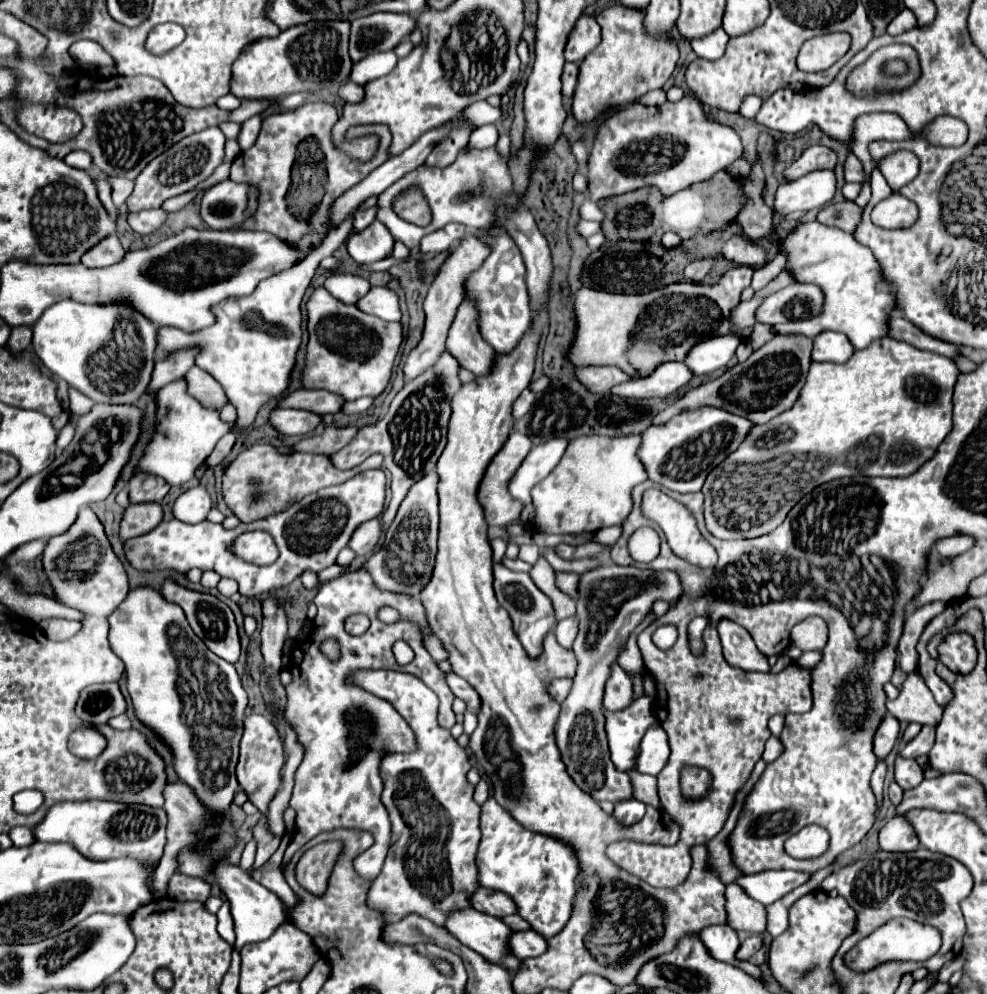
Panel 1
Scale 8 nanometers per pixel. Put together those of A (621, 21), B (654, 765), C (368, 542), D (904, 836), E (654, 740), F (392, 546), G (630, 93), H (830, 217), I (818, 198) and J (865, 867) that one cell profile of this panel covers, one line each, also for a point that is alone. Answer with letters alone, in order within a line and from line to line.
A G
B E
C
D
F
H
I
J

